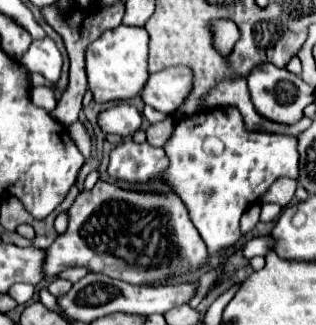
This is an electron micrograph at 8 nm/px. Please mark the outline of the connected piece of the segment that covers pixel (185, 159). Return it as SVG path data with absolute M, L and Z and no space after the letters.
M214 107L210 111L202 111L194 117L186 117L178 121L170 141L164 145L164 151L170 159L170 167L164 179L170 185L170 189L178 193L178 197L186 203L190 211L190 219L194 227L200 231L210 253L228 249L242 237L240 233L242 213L252 203L256 203L278 177L298 179L296 139L284 137L284 135L248 131L236 107Z

